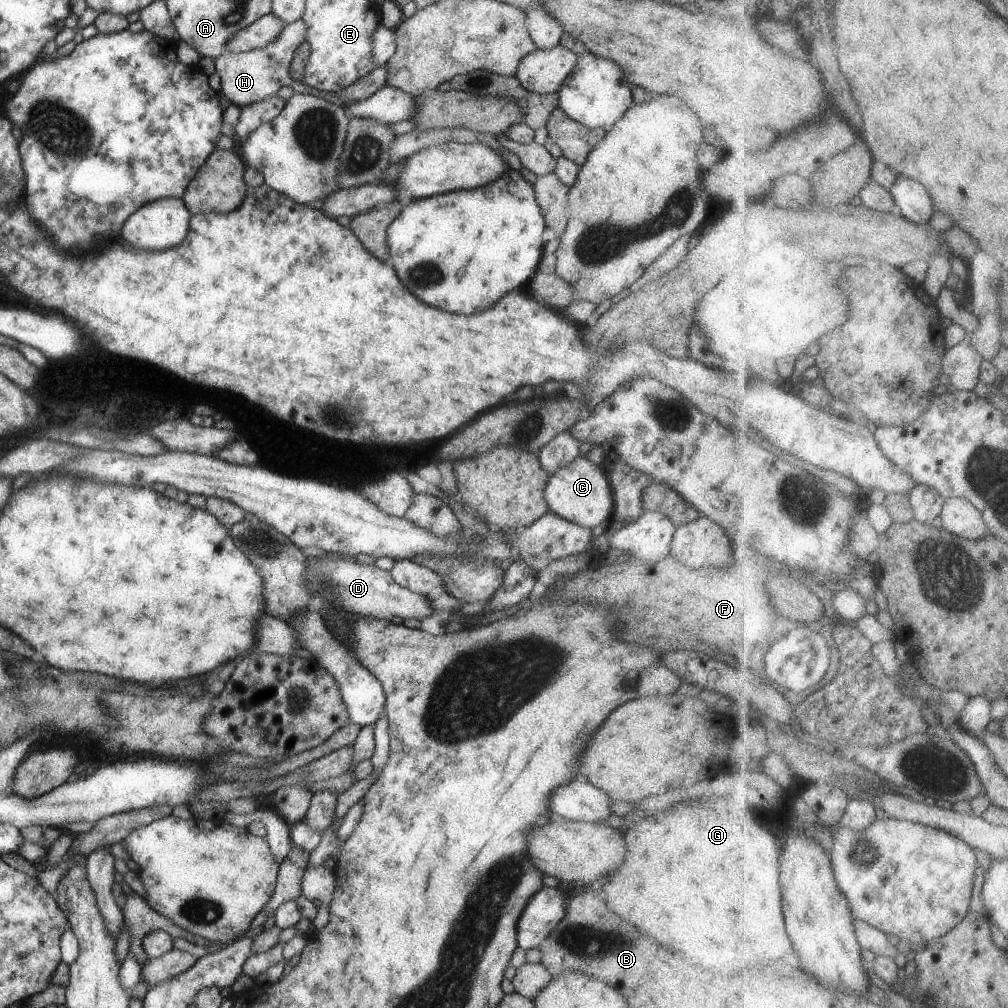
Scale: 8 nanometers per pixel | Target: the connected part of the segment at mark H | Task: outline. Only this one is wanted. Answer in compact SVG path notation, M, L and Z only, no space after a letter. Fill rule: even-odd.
M298 19L295 23L287 24L276 37L263 49L254 49L241 53L224 53L214 59L215 72L221 80L219 92L224 94L230 102L245 107L268 97L278 94L282 86L292 86L293 78L290 74L290 63L296 49L307 42L307 24Z

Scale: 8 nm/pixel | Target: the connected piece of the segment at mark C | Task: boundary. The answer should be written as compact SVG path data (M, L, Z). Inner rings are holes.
M576 457L570 464L560 467L549 477L544 487L544 498L554 514L592 529L604 520L611 521L614 514L614 499L603 466L597 466L587 457Z

